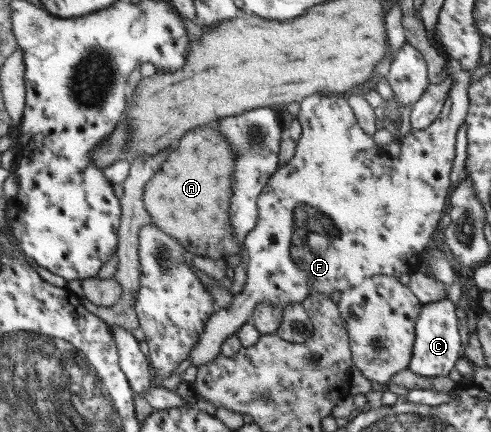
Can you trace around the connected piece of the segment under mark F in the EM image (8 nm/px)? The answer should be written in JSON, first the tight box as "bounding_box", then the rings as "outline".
{"bounding_box":[190,54,469,368],"outline":[[[444,54],[444,59],[446,72],[453,83],[438,118],[426,129],[413,131],[401,138],[399,154],[394,158],[380,151],[370,163],[370,149],[374,147],[378,151],[378,147],[356,125],[355,115],[352,115],[354,111],[350,111],[351,107],[340,99],[340,95],[315,94],[300,103],[296,119],[303,128],[303,136],[298,141],[292,161],[280,167],[263,190],[259,198],[259,223],[245,241],[248,268],[244,288],[236,294],[228,309],[218,309],[208,321],[206,332],[190,357],[197,368],[223,353],[224,341],[235,336],[244,323],[251,322],[260,303],[302,304],[316,292],[328,295],[334,289],[341,292],[373,275],[398,278],[418,270],[430,235],[446,211],[446,195],[452,188],[449,175],[456,131],[465,121],[469,104],[469,72],[461,71],[459,64],[448,54]]]}

